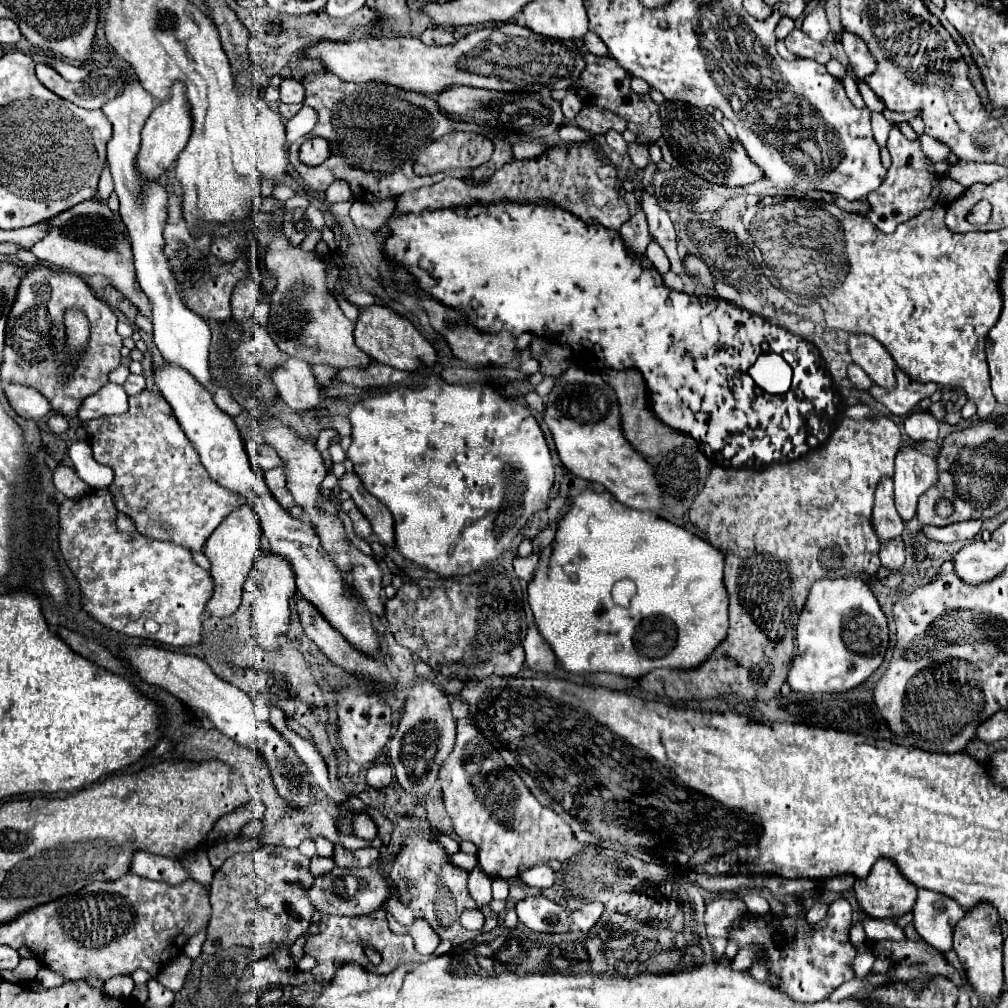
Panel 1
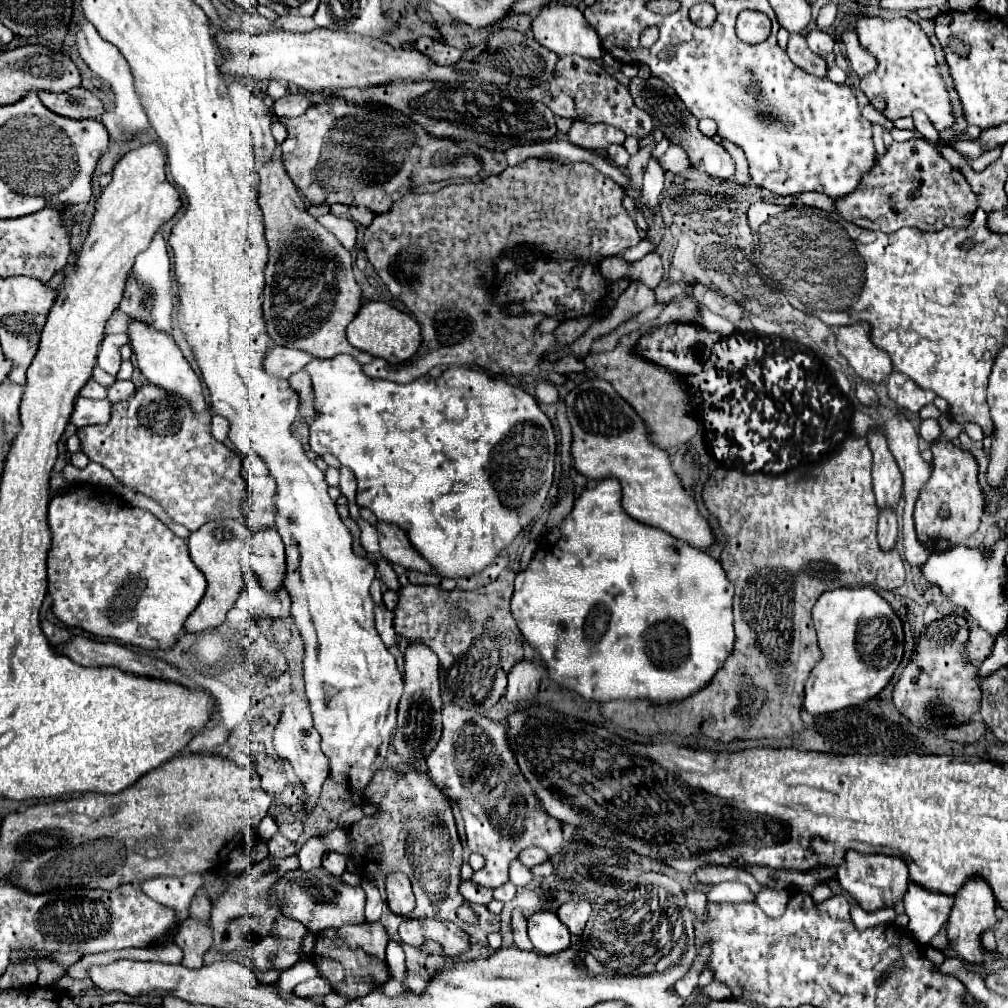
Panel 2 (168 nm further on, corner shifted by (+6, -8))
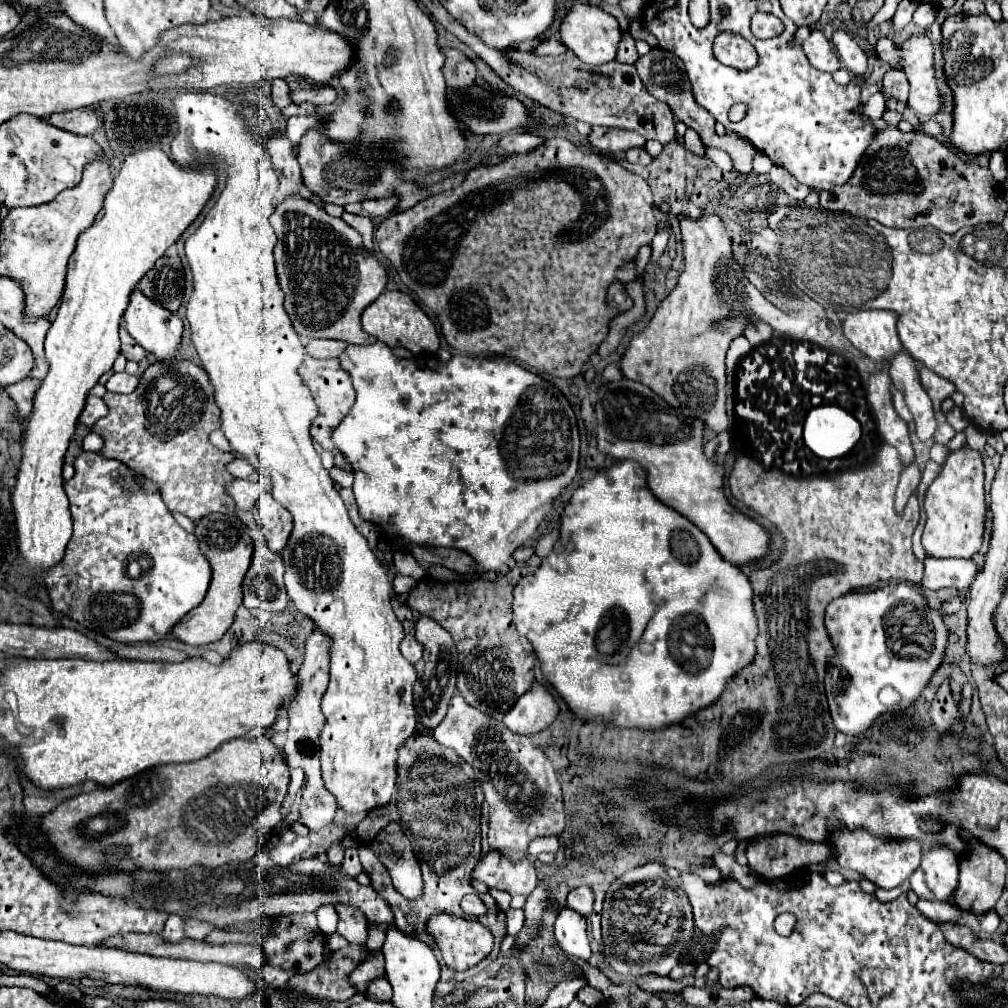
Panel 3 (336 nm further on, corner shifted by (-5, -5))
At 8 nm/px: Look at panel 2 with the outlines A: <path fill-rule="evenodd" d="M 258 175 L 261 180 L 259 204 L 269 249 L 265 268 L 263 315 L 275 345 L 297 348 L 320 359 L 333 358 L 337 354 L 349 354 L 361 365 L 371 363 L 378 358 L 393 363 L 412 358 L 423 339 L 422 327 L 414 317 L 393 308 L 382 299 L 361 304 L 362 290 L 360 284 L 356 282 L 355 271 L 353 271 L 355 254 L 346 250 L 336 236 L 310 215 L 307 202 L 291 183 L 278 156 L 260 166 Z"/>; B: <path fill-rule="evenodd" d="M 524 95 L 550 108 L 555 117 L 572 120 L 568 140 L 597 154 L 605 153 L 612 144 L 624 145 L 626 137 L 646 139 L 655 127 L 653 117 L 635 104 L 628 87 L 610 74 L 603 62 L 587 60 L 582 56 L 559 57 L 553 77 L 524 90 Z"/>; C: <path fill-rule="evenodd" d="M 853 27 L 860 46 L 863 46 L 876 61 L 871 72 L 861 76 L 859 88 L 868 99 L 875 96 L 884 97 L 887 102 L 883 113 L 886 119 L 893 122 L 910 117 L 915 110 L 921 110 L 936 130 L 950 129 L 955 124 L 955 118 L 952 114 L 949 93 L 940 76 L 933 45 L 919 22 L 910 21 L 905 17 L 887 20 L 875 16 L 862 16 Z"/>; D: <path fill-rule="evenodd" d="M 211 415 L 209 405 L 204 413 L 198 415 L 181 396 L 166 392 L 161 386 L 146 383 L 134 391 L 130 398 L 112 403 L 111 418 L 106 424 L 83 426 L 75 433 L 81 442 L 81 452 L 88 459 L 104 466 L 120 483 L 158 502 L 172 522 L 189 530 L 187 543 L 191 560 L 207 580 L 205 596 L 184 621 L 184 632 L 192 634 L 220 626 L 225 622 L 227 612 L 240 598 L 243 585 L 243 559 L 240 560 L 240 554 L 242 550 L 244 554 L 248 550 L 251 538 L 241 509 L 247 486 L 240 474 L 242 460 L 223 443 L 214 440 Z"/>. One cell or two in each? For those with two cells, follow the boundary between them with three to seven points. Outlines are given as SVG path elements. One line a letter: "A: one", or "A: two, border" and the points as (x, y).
A: two, border (361, 304), (355, 316), (345, 327), (345, 335), (355, 347), (370, 353), (375, 358)
B: two, border (573, 121), (606, 123), (617, 127), (627, 136)
C: one
D: two, border (242, 520), (234, 518), (211, 519), (190, 533)

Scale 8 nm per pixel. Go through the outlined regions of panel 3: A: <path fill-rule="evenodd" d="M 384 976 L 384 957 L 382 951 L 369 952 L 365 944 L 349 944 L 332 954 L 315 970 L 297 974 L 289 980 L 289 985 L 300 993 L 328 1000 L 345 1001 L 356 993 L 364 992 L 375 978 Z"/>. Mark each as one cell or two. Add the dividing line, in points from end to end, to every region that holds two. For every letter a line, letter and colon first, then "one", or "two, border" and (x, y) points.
A: two, border (370, 952), (347, 976), (348, 982), (356, 992)

